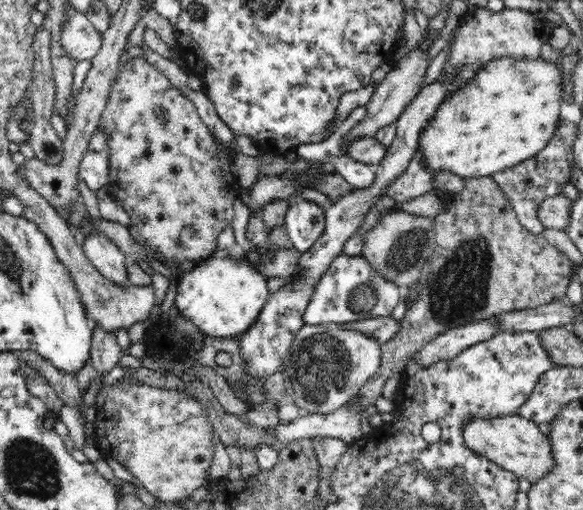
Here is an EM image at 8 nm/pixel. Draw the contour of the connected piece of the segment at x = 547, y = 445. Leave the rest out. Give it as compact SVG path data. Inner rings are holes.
M507 415L494 419L470 418L462 428L463 439L467 448L477 455L491 460L495 465L509 471L517 477L525 478L530 483L541 480L551 472L555 460L551 457L551 441L544 436L534 422L521 415Z

